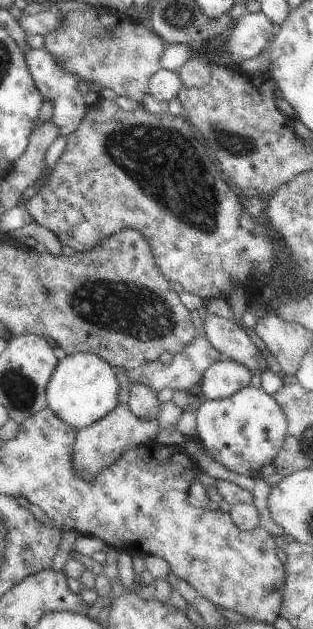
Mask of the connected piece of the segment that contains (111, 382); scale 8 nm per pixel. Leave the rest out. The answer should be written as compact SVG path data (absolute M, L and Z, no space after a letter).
M96 354L67 355L59 360L45 391L49 410L78 432L93 426L119 406L120 386L116 372L116 369Z

